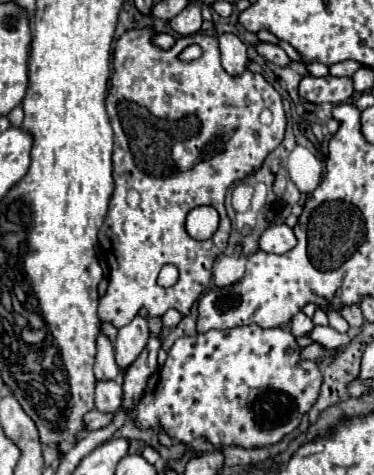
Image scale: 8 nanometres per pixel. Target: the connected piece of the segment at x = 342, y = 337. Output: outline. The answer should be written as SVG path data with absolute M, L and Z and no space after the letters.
M314 326L314 330L310 332L310 338L326 348L344 348L348 346L348 342L352 340L346 332L336 332L330 326Z

